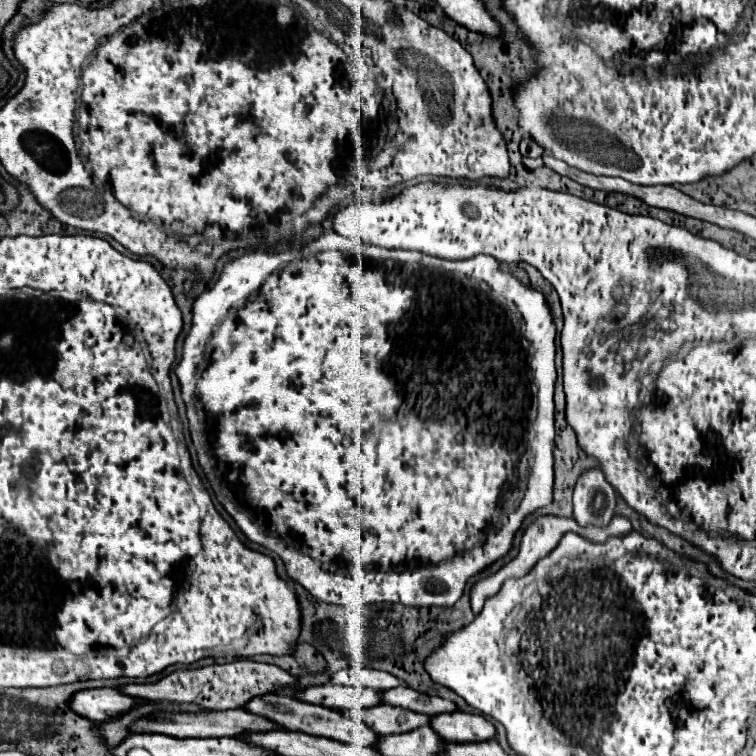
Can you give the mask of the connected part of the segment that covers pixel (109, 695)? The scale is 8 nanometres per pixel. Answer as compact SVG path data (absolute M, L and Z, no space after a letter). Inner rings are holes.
M100 688L100 690L74 692L70 696L68 706L76 714L80 714L80 716L84 716L88 720L102 722L102 720L116 718L118 714L130 710L136 702L140 702L140 700L124 696L122 692L118 692L114 688Z

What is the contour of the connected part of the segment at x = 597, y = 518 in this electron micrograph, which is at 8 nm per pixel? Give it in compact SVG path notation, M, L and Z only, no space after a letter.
M598 466L584 470L574 484L574 518L578 524L606 526L614 516L616 494Z

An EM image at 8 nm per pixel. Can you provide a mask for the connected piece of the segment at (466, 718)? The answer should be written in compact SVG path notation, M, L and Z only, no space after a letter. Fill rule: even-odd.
M460 710L432 716L430 726L446 742L482 742L490 740L496 734L494 726L484 716Z

